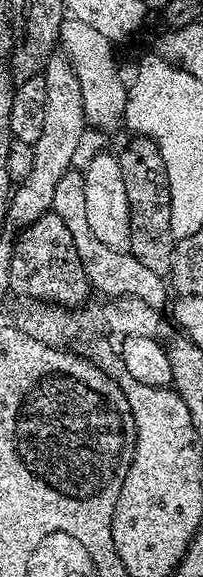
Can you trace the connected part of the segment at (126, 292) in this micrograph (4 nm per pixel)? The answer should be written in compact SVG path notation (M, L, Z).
M70 171L62 175L62 179L58 179L58 187L54 187L51 212L56 213L58 219L62 219L62 223L66 223L66 228L70 230L70 239L74 239L74 247L78 247L78 259L82 259L89 286L95 292L97 289L98 292L105 293L103 296L108 299L133 297L153 307L160 307L167 299L170 289L165 278L150 271L150 267L144 266L143 263L138 263L134 254L106 247L106 243L99 241L94 236L94 231L90 231L90 222L86 220L86 183L83 172Z

